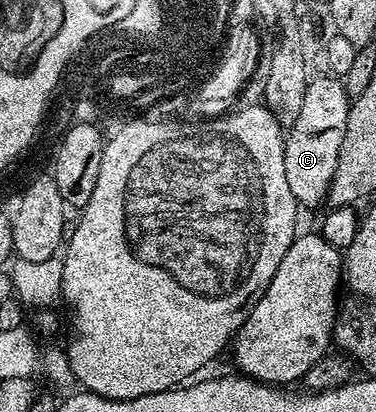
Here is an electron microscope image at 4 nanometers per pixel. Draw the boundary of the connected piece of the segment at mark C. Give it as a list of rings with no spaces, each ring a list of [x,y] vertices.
[[[334,76],[326,77],[312,77],[308,81],[301,112],[286,131],[283,144],[285,180],[289,180],[289,192],[293,192],[295,201],[303,208],[315,206],[328,197],[351,106],[347,89],[344,88],[342,81]]]

